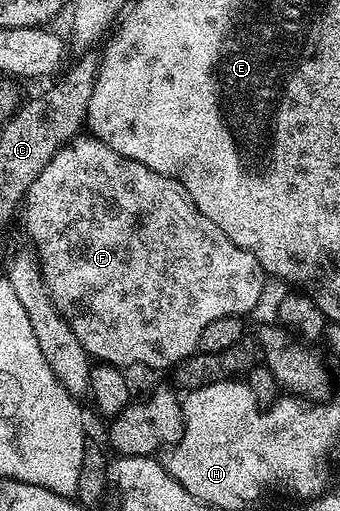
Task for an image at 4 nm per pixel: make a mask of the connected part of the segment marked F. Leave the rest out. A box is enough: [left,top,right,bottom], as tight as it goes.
[22,135,266,370]

